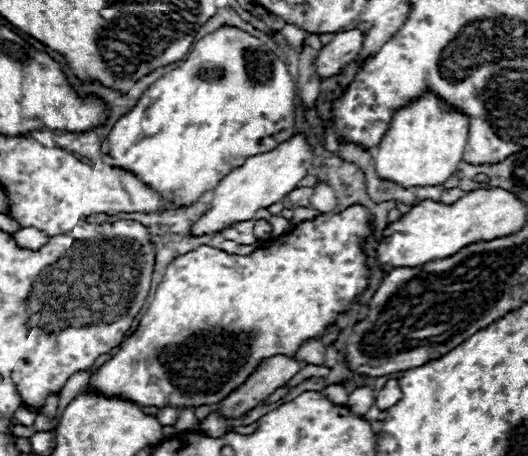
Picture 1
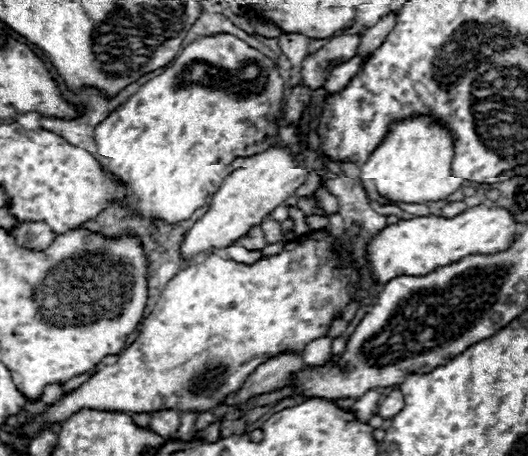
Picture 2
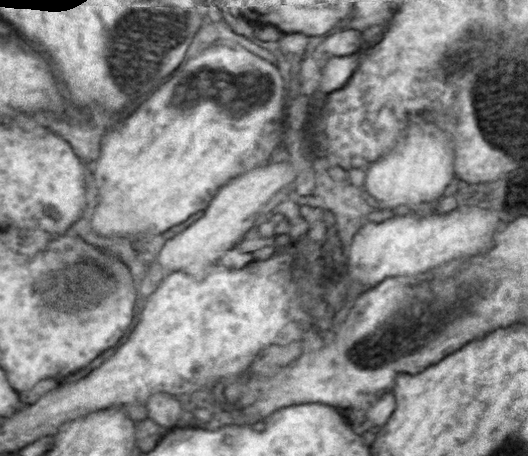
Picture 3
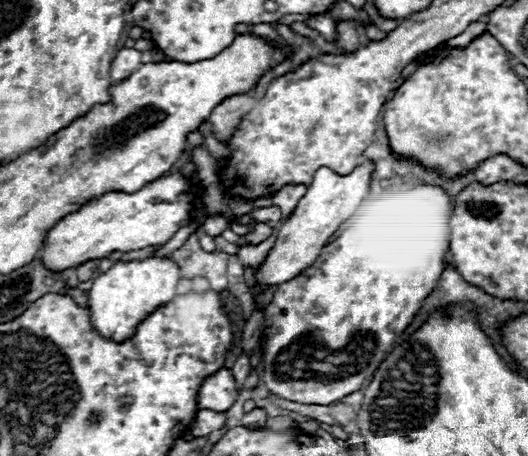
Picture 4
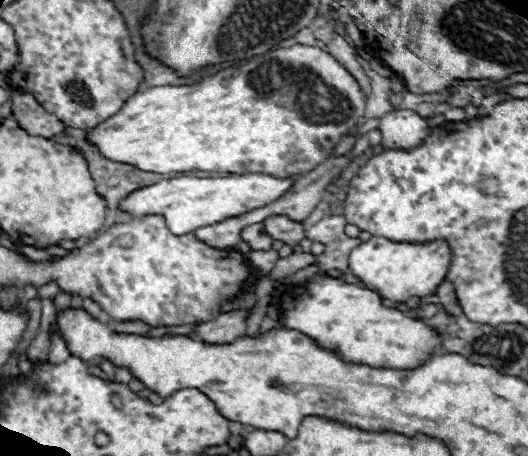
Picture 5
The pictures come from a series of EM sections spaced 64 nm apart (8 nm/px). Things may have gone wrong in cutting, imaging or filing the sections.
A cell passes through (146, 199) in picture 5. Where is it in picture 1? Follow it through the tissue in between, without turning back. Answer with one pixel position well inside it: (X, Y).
(265, 179)

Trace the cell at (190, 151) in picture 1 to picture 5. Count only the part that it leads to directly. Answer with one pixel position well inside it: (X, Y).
(282, 112)

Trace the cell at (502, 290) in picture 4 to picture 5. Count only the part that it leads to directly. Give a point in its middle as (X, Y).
(77, 66)

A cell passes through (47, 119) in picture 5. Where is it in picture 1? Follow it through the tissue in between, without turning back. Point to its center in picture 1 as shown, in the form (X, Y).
(31, 239)

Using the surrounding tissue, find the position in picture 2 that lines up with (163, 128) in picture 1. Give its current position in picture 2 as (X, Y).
(151, 128)

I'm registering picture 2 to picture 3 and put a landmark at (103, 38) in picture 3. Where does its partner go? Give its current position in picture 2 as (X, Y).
(92, 35)

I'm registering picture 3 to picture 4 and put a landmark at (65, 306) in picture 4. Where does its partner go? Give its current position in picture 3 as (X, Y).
(471, 177)

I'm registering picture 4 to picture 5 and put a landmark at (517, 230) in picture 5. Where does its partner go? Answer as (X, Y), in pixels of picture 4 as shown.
(68, 387)

